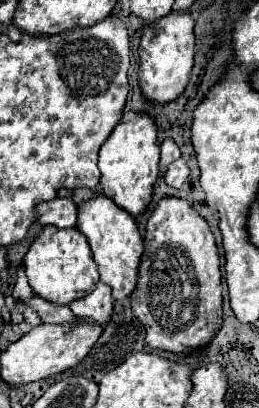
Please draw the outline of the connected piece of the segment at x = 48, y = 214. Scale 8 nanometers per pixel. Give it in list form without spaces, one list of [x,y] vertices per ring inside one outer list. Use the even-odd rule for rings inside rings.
[[[53,198],[37,204],[37,220],[47,226],[53,224],[57,228],[69,228],[77,222],[77,206],[71,198]]]

